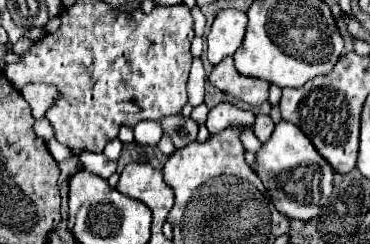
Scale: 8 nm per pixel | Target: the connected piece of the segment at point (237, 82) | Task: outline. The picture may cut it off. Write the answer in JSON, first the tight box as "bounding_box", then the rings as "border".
{"bounding_box":[209,57,269,107],"border":[[[225,57],[221,63],[217,63],[209,75],[209,81],[221,93],[233,95],[235,99],[241,99],[253,107],[265,103],[269,97],[269,83],[241,75],[233,65],[233,57]]]}

